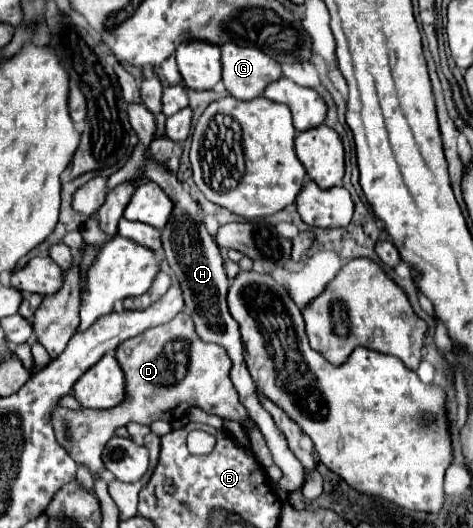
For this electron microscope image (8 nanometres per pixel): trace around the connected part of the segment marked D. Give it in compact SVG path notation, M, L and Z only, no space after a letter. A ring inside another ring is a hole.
M181 311L167 325L147 329L139 337L123 341L115 351L117 361L125 373L125 399L109 409L65 409L55 407L51 413L51 425L57 435L57 443L69 453L77 465L85 465L93 477L103 475L101 451L113 437L117 427L129 421L151 425L157 419L175 421L183 417L191 407L199 407L205 413L221 419L243 421L249 419L247 411L237 399L237 389L229 379L231 359L221 345L205 343L197 337L191 317Z

